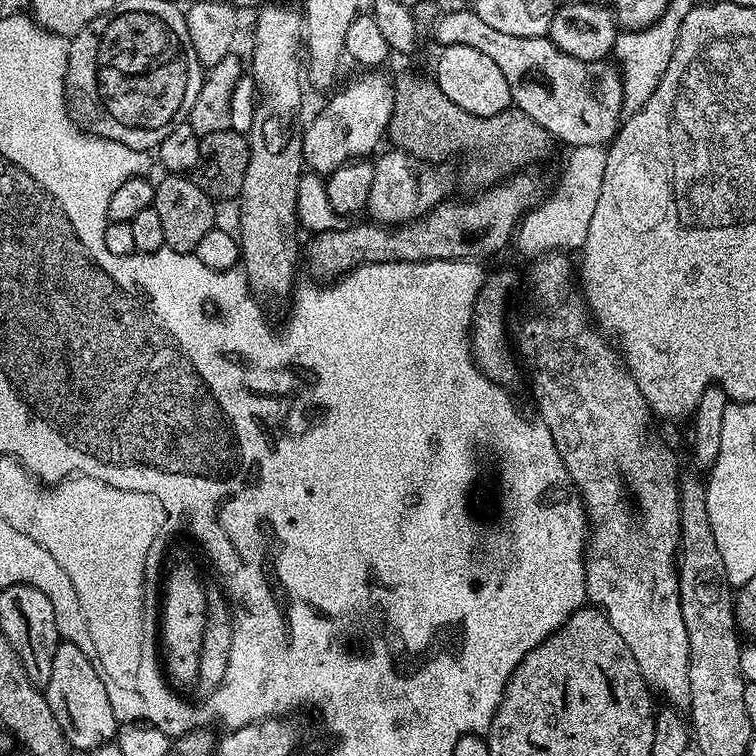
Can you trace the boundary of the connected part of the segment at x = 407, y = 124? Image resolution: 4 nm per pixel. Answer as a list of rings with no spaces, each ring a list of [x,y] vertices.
[[[408,72],[405,76],[395,77],[393,92],[394,106],[386,129],[387,139],[389,141],[392,139],[396,143],[393,145],[399,151],[409,152],[421,162],[448,162],[453,159],[451,156],[474,158],[478,152],[484,152],[484,150],[516,150],[516,154],[520,156],[512,156],[512,158],[516,158],[514,164],[520,166],[514,166],[515,174],[521,171],[521,168],[536,166],[539,160],[546,159],[552,152],[554,139],[551,133],[542,126],[538,126],[538,122],[534,122],[534,118],[530,118],[525,112],[509,110],[493,116],[470,114],[462,110],[462,106],[454,106],[454,102],[450,102],[446,94],[442,94],[442,90],[431,75],[415,76],[414,73]]]

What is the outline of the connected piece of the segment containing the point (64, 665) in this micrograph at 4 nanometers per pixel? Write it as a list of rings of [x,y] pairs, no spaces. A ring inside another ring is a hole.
[[[57,644],[54,650],[54,666],[50,666],[50,682],[46,686],[48,705],[62,726],[62,734],[73,749],[91,753],[116,739],[118,721],[114,706],[110,706],[110,694],[106,694],[105,679],[92,656],[82,654],[78,646]]]

